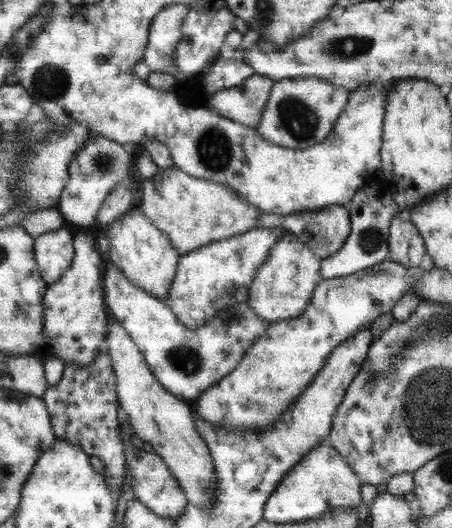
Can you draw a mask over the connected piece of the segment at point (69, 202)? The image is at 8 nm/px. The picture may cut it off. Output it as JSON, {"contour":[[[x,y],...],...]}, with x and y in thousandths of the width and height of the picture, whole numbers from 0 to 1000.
{"contour":[[[228,258],[215,265],[192,265],[192,273],[179,284],[170,284],[170,292],[157,299],[148,314],[153,345],[142,352],[126,386],[139,415],[173,432],[201,432],[237,369],[263,347],[283,347],[285,316],[296,311],[296,299],[296,280],[250,269]]]}

